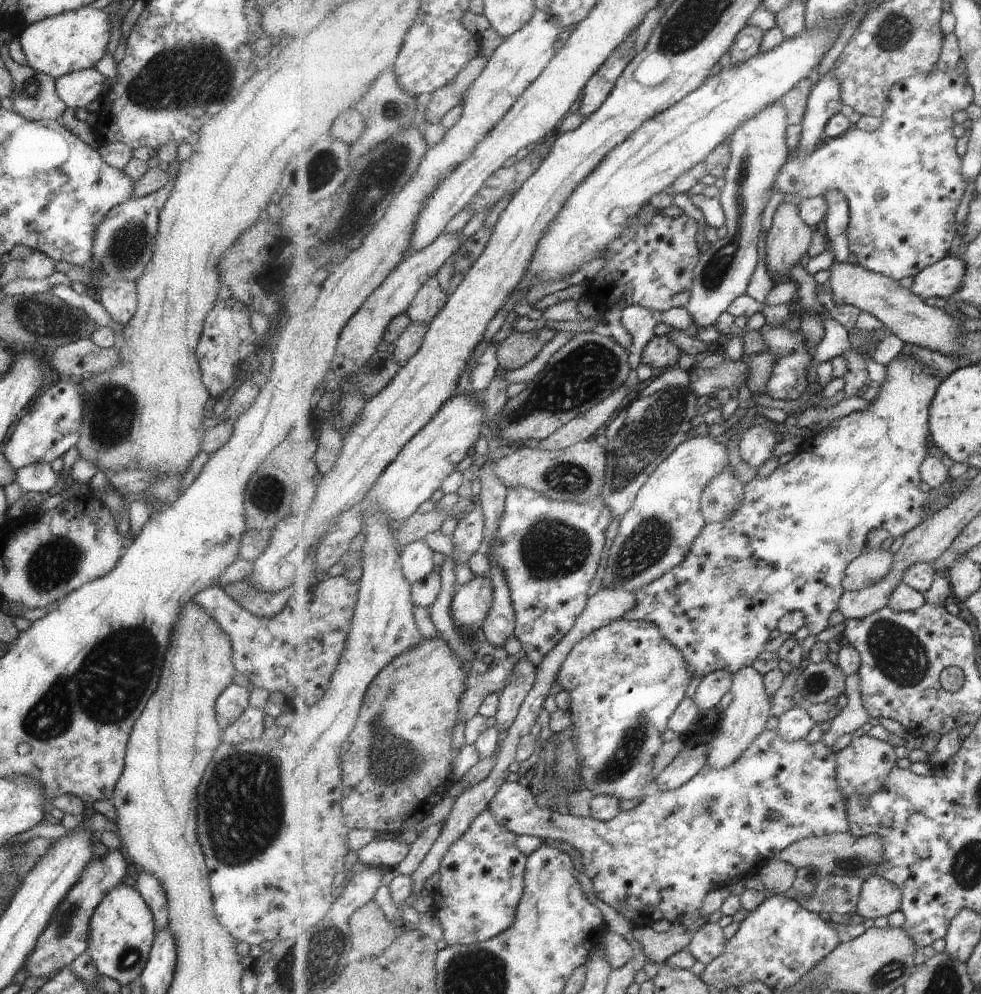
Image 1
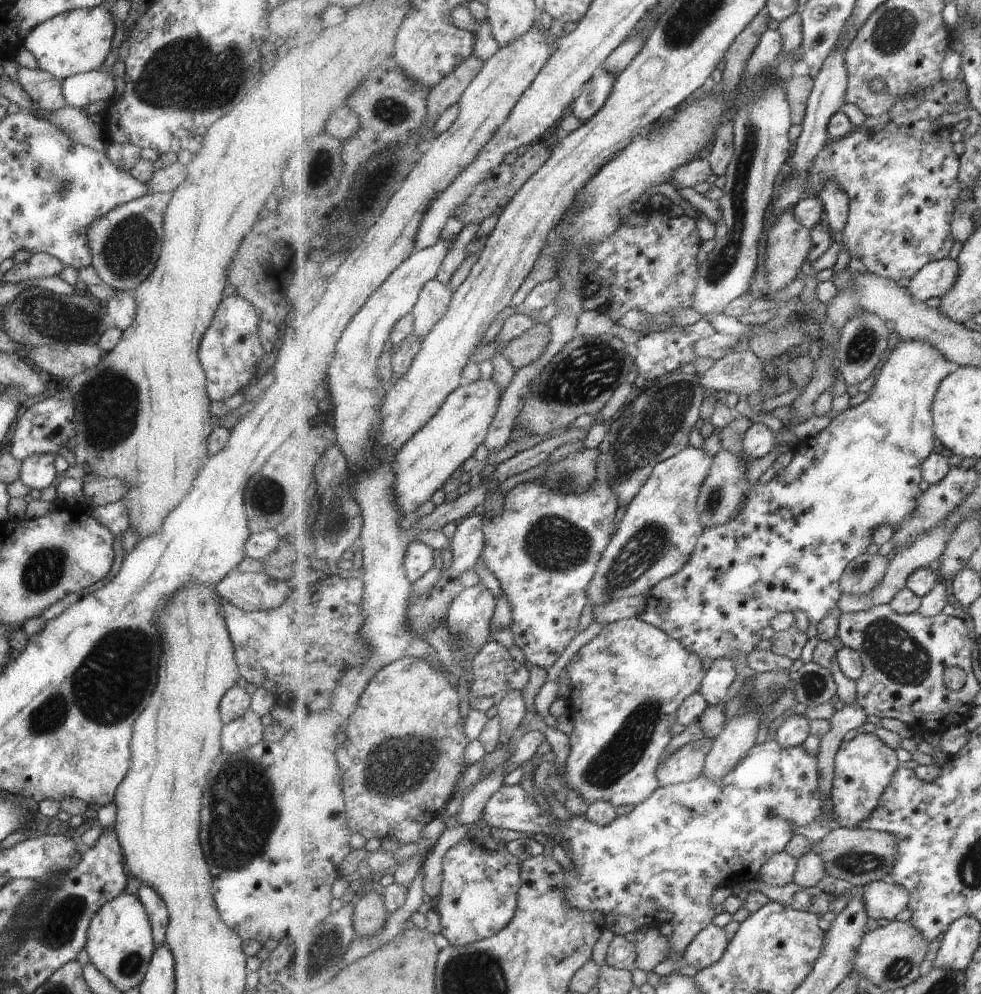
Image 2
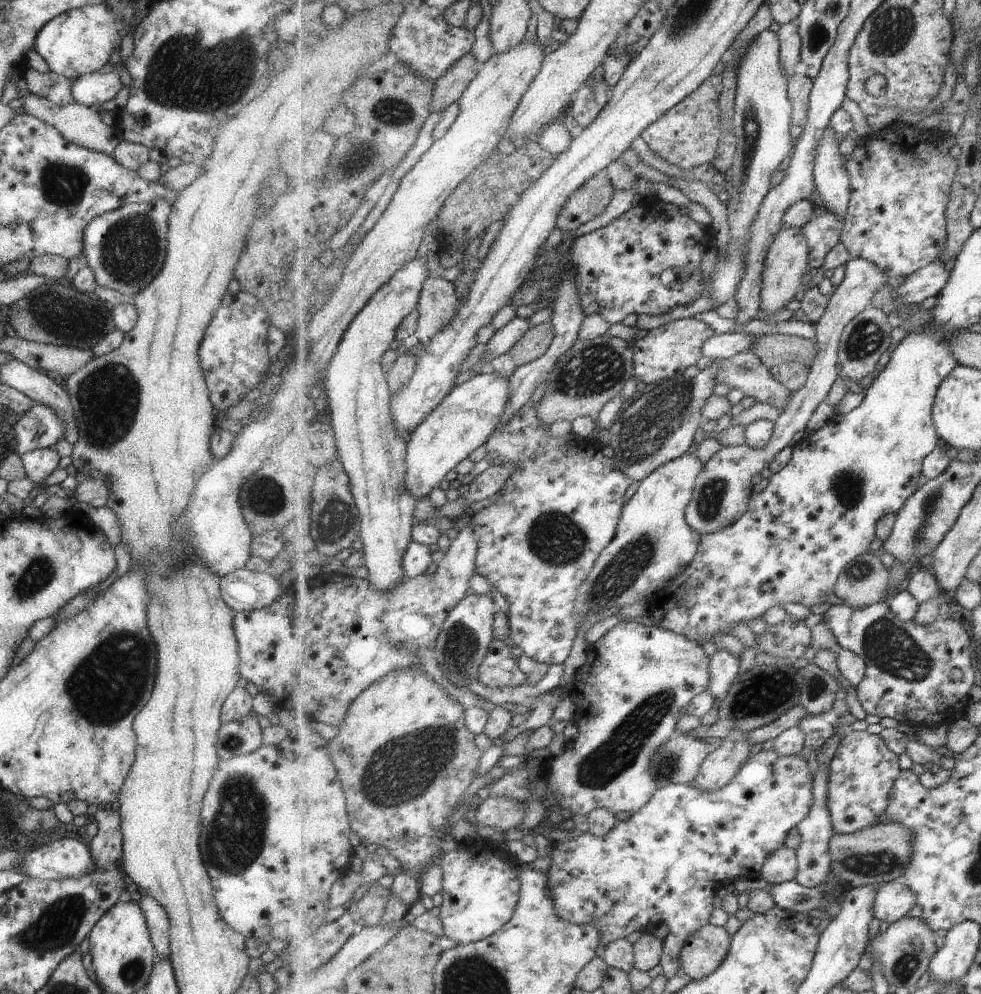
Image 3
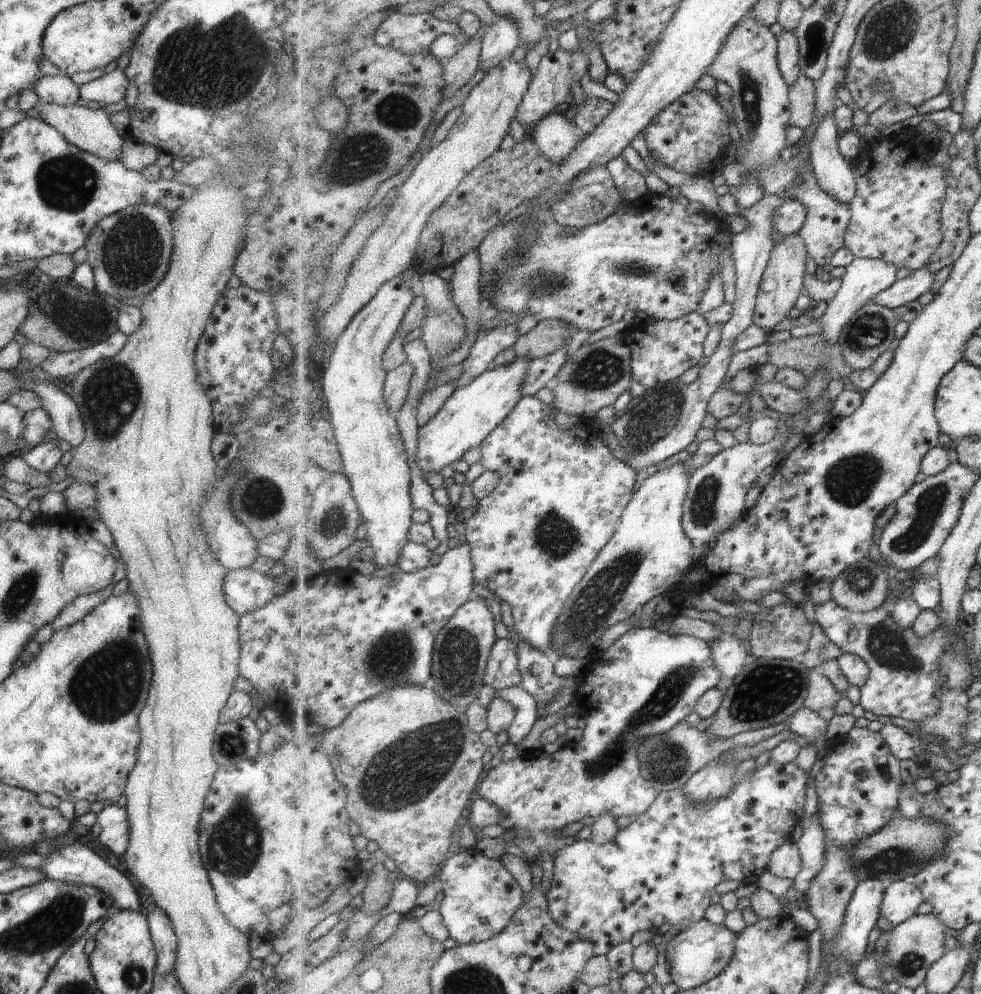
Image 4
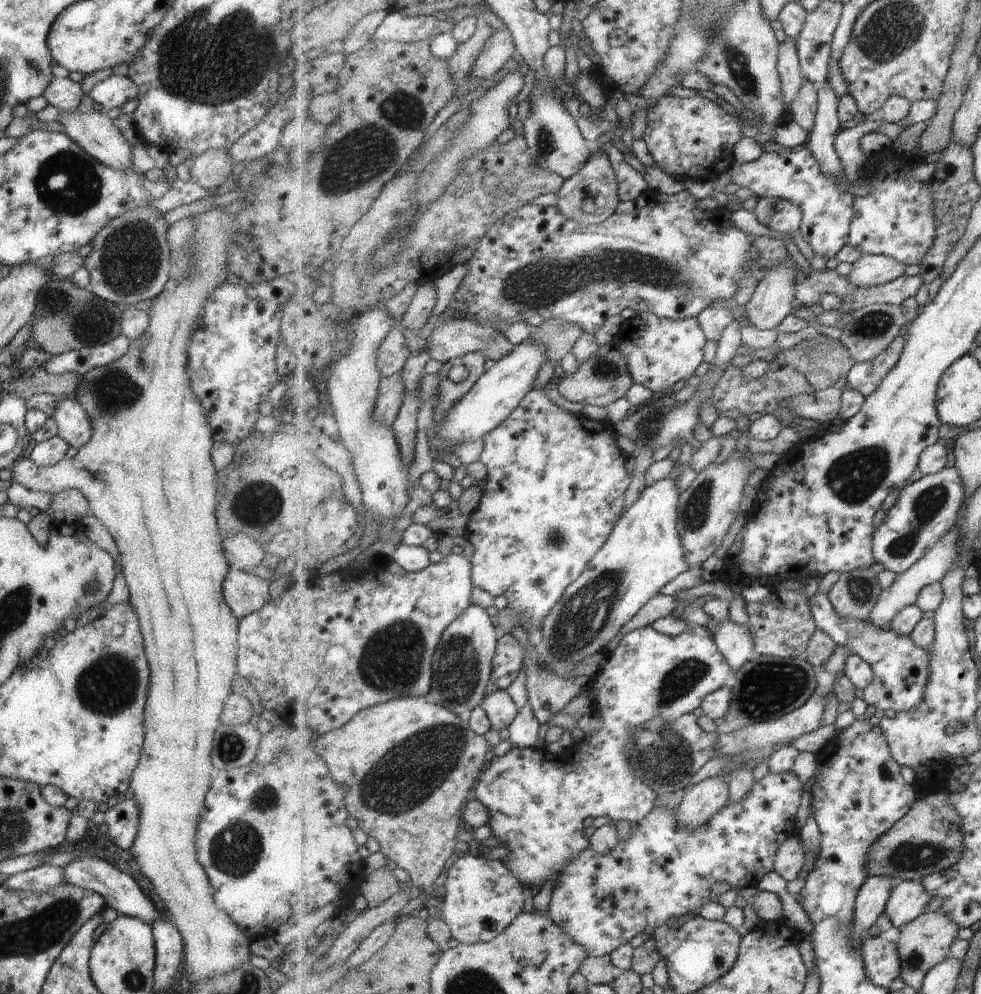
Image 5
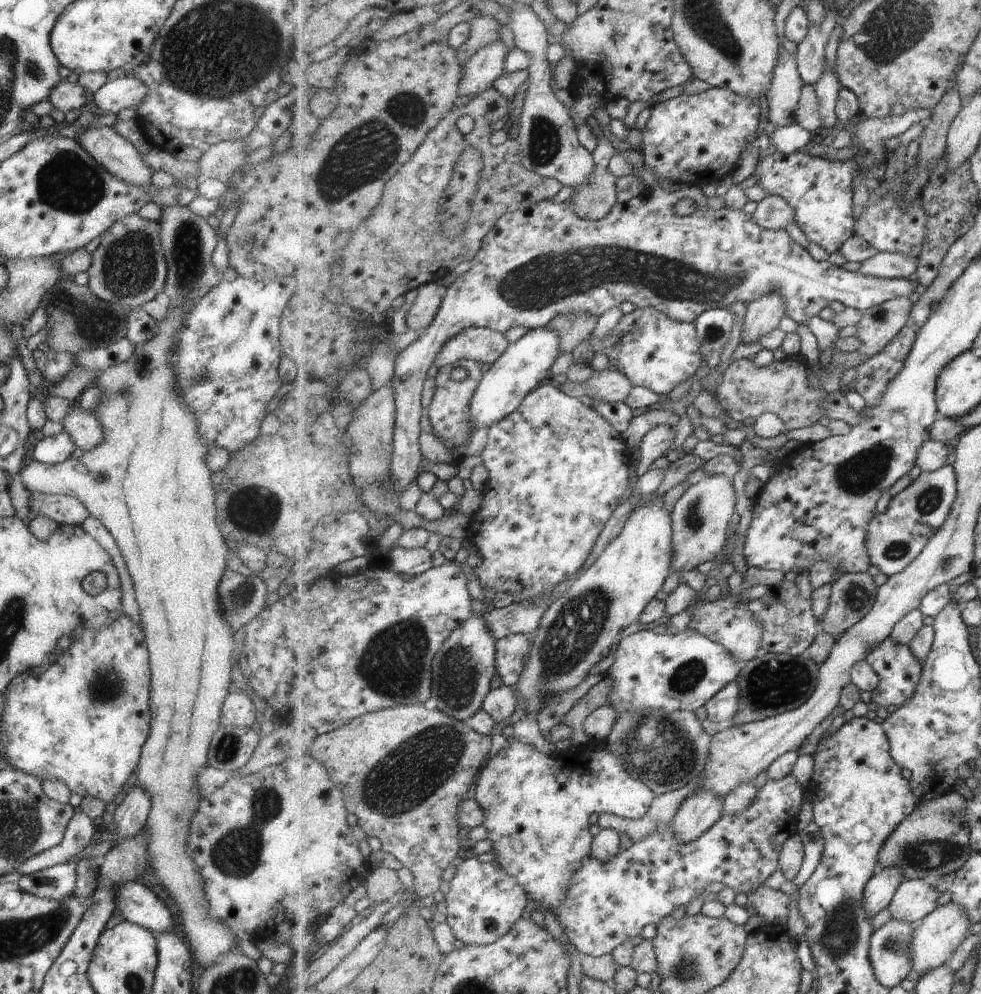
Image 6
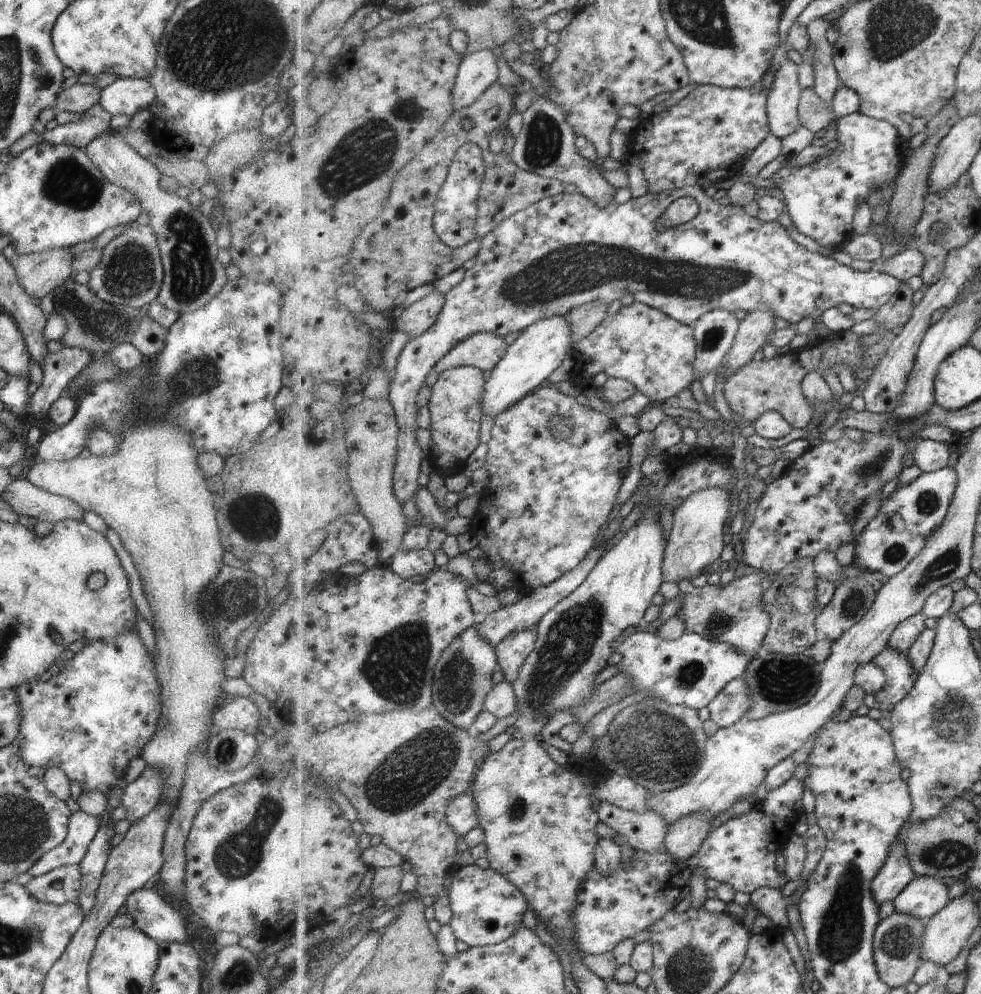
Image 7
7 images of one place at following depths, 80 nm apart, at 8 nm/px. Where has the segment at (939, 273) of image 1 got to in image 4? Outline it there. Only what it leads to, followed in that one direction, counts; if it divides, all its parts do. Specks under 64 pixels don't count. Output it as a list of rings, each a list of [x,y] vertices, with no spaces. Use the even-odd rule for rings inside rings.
[[[929,268],[913,271],[904,279],[897,280],[891,288],[881,292],[879,296],[875,296],[873,303],[893,310],[918,300],[922,294],[931,292],[935,284],[935,275]]]

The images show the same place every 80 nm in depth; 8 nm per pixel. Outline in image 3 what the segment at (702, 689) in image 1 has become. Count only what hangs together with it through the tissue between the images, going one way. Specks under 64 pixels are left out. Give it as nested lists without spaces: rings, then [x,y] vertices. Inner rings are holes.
[[[716,650],[710,660],[711,684],[707,691],[721,702],[733,688],[739,675],[739,658],[729,650]]]

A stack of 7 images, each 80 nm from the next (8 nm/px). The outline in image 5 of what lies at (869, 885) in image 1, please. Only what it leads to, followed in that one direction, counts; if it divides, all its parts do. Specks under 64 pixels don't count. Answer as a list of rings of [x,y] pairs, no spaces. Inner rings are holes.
[[[896,882],[891,890],[891,898],[887,902],[885,913],[894,927],[894,932],[898,932],[924,914],[929,906],[929,900],[931,896],[922,882]]]

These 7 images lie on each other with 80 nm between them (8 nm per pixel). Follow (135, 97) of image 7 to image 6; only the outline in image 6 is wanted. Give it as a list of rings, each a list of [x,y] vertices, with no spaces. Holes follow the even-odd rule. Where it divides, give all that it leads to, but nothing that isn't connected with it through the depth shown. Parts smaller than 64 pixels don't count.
[[[131,74],[115,80],[106,81],[99,89],[91,93],[92,101],[103,113],[116,115],[122,108],[132,108],[145,98],[147,86]]]

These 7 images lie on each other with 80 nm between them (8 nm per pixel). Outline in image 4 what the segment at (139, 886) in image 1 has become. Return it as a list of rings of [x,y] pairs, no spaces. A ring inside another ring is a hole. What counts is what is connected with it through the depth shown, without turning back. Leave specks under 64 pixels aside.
[[[155,905],[153,910],[145,911],[149,936],[156,953],[154,973],[165,974],[173,971],[175,962],[175,936],[168,917]]]

